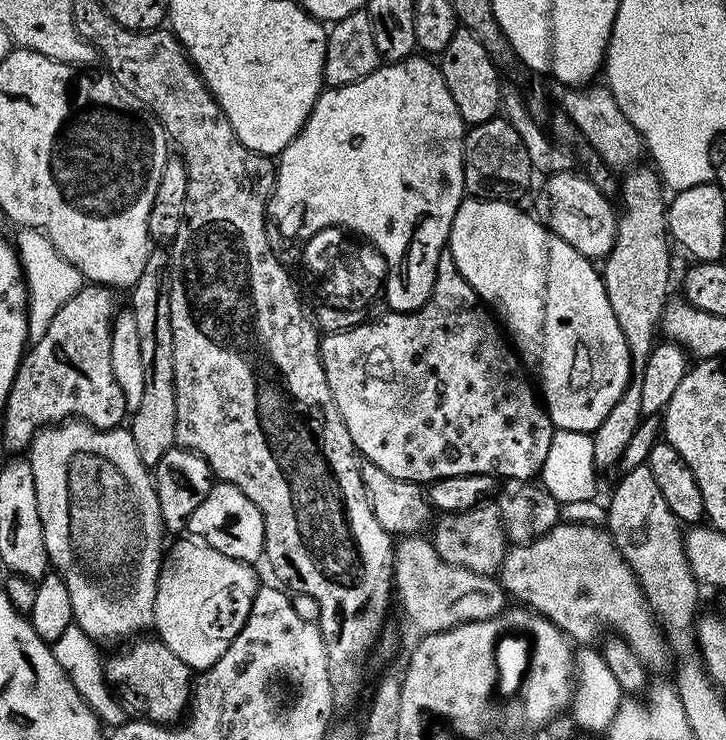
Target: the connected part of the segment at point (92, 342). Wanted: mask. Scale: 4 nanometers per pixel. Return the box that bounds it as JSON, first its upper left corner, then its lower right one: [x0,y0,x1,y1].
[2,286,129,454]

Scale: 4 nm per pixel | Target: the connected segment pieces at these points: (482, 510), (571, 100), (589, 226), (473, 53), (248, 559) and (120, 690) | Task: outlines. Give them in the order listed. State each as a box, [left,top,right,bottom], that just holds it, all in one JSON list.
[[431,502,510,577],[559,86,646,170],[534,170,617,258],[438,26,501,125],[187,482,264,565],[104,638,194,722]]

